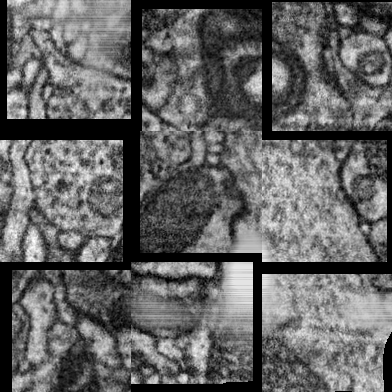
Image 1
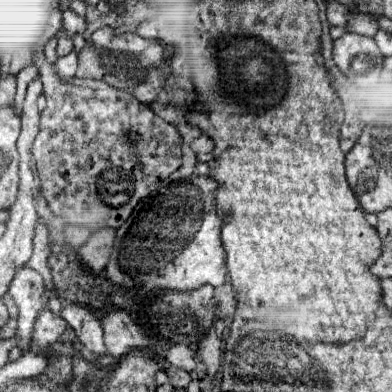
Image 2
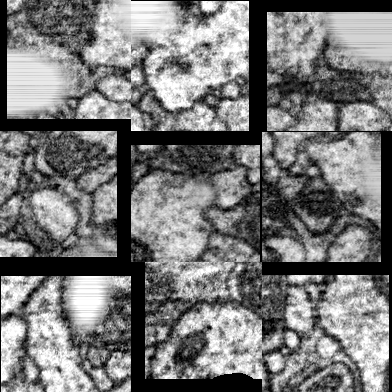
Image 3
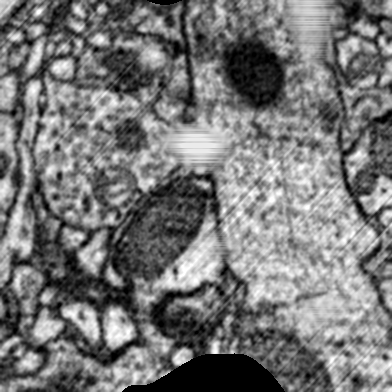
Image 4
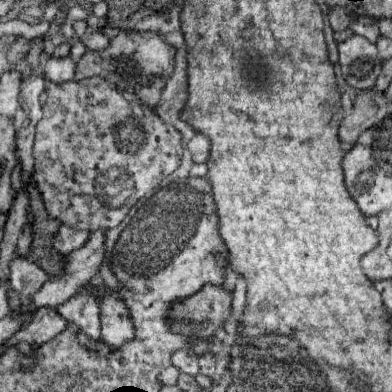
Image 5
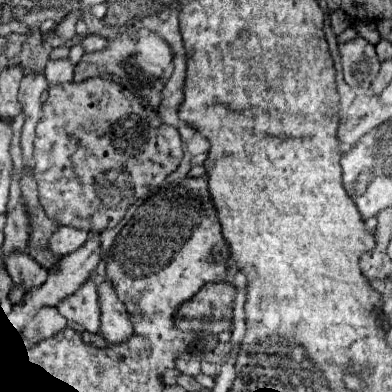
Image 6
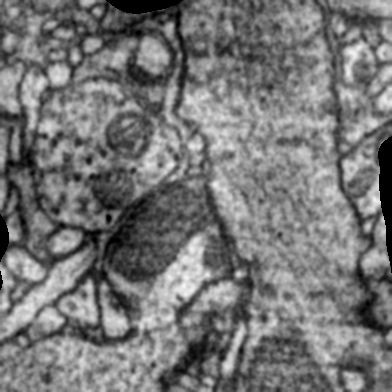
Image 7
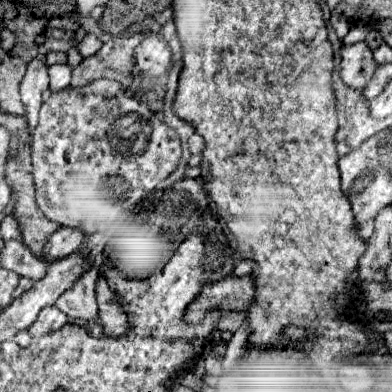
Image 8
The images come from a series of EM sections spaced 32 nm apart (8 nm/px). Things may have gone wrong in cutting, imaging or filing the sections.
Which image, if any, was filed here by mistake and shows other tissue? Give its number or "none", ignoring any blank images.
3

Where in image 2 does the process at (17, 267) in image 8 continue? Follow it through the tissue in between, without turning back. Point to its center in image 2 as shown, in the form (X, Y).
(28, 286)

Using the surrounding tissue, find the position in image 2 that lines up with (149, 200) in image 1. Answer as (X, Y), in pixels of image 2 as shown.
(140, 209)

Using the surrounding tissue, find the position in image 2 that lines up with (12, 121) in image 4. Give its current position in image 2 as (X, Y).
(12, 121)

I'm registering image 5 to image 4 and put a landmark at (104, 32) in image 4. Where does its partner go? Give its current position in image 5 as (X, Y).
(104, 32)

